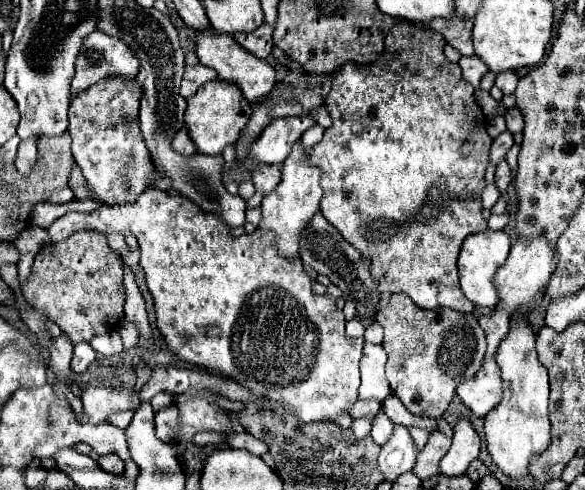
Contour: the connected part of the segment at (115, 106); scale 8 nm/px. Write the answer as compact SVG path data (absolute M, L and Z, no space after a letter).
M99 81L99 85L71 99L69 133L73 137L73 157L89 181L89 189L101 203L131 203L147 187L153 165L139 131L137 115L139 85L135 81Z

